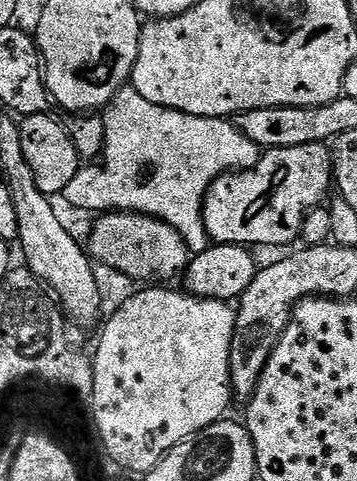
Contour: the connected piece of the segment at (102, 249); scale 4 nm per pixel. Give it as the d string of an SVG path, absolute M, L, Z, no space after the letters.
M109 211L101 214L92 229L89 254L95 262L106 264L139 281L168 279L187 270L190 254L188 245L177 229L165 221L140 213Z

